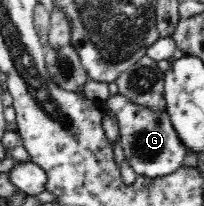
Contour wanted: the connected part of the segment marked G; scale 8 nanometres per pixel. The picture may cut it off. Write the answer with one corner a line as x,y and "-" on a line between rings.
120,93
103,101
103,107
112,112
114,120
118,122
123,154
129,158
130,165
138,176
160,178
162,175
173,173
184,165
184,156
188,148
178,139
172,120
165,109
153,110

